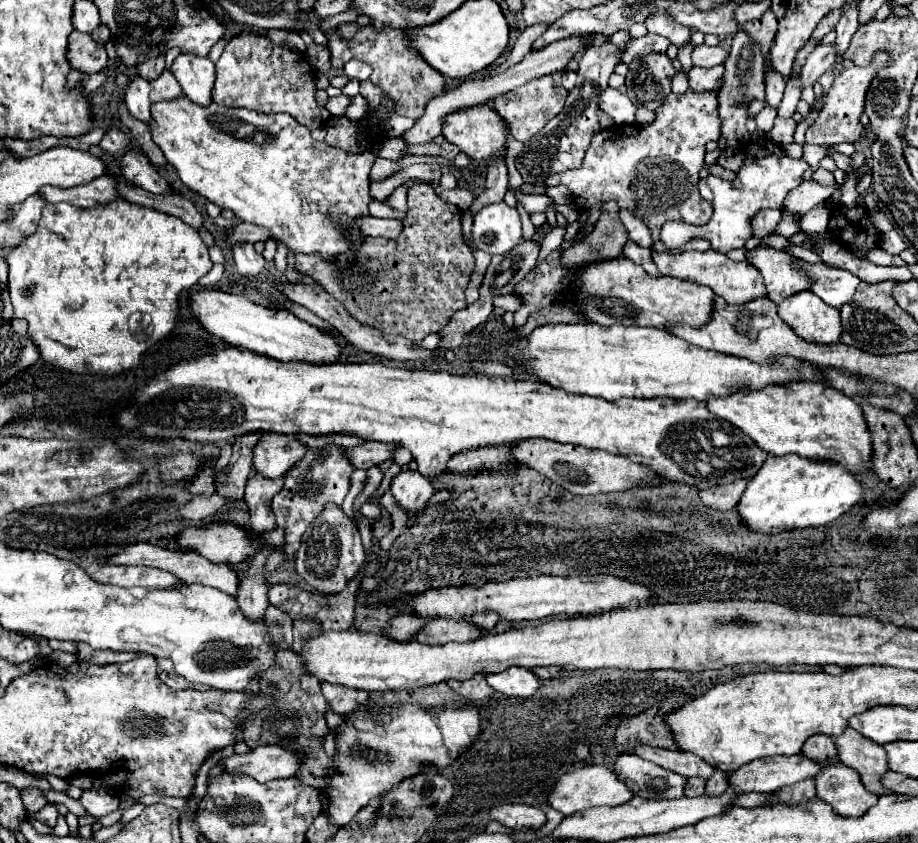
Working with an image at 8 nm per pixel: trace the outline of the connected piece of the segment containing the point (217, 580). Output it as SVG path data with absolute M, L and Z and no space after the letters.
M146 542L140 544L132 544L132 548L124 548L124 552L118 552L116 556L110 558L110 564L130 564L130 566L154 566L154 568L164 568L172 574L176 574L184 584L208 584L214 586L222 592L228 592L230 596L238 596L238 586L240 586L240 578L234 572L234 568L230 564L214 564L208 558L204 558L198 552L184 552L184 550L170 550L170 548L160 548L160 546L152 546Z

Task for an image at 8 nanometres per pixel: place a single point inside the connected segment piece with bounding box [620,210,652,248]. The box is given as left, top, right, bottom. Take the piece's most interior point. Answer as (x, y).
(637, 232)

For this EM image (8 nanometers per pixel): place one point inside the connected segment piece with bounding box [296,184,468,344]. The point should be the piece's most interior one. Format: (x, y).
(411, 289)

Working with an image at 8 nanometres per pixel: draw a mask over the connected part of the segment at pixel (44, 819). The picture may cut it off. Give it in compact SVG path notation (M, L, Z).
M46 804L40 812L36 812L36 814L32 814L32 818L36 818L36 820L40 820L42 824L46 824L46 826L54 826L56 824L56 818L58 818L58 812L56 812L56 806L54 804Z

